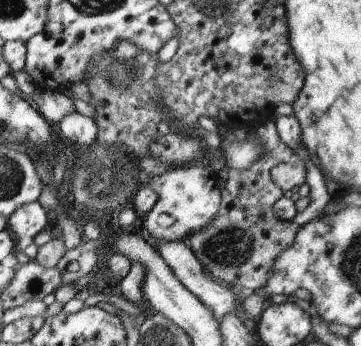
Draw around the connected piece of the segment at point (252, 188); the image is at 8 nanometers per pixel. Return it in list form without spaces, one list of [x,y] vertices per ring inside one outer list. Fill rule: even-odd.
[[[267,120],[259,125],[256,129],[256,134],[260,139],[260,146],[264,154],[247,169],[228,169],[227,179],[219,186],[220,204],[218,212],[202,229],[188,233],[185,239],[189,249],[204,269],[205,274],[213,281],[225,286],[228,285],[236,291],[239,289],[251,289],[253,293],[258,293],[258,291],[264,289],[264,285],[267,283],[268,272],[274,264],[274,259],[291,245],[294,234],[300,228],[293,220],[279,220],[275,218],[271,210],[273,203],[282,196],[282,189],[277,184],[274,184],[270,178],[270,168],[287,162],[287,159],[291,157],[292,151],[286,145],[283,145],[283,142],[279,139],[272,120]]]

